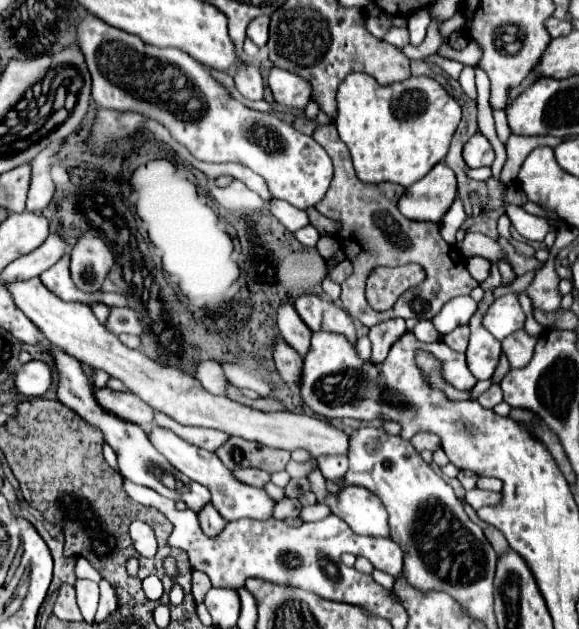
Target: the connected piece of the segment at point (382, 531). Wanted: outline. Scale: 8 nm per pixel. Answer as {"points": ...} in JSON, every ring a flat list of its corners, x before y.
{"points":[[318,468,309,472,307,480,311,484,311,492,317,496,317,502,325,502,333,514,343,518,353,528,353,532,365,536,389,536,387,512,373,492,367,492,367,488,351,486,343,488,339,496,331,496]]}

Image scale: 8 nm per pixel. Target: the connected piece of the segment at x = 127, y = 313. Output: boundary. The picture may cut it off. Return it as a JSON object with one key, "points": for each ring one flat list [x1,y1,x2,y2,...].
{"points":[[111,308,109,320,107,320,107,330,113,334,135,334,141,336,145,334,143,324,137,318,137,312,133,308]]}

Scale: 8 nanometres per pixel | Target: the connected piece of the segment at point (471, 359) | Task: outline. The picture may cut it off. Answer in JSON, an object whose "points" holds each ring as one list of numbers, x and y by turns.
{"points":[[485,292,485,298,479,302,479,312,471,318,471,338,467,348,467,366,477,380,489,380,497,368,501,356,501,342,495,340,483,326,481,320,493,302,493,292]]}

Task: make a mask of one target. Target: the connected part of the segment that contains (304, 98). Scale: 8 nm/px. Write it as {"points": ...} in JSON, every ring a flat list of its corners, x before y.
{"points":[[271,68,267,84,269,84,269,90,273,92,275,102,289,108,305,110,311,98,311,86,305,78,291,72,283,72,279,68]]}

